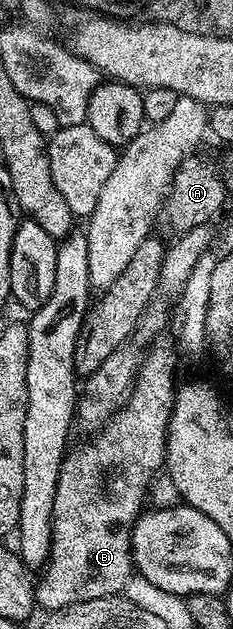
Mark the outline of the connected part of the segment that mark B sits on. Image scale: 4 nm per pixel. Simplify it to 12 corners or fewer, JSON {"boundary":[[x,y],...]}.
{"boundary":[[147,351],[128,400],[69,449],[41,611],[120,594],[177,385]]}

